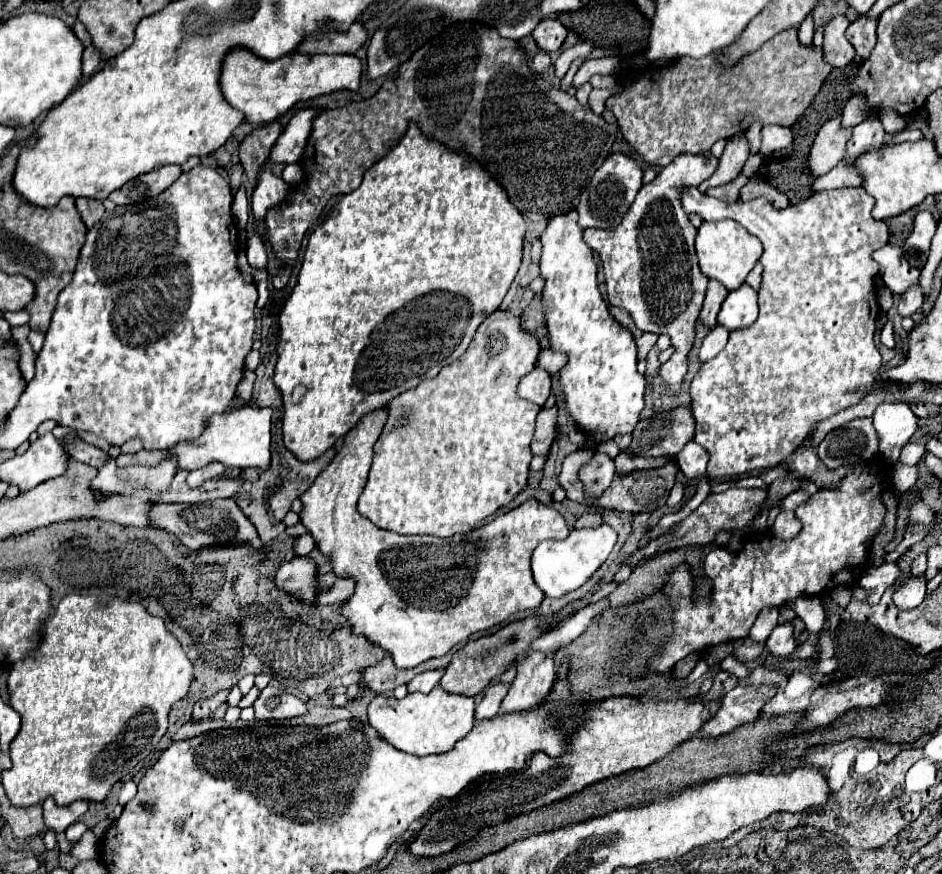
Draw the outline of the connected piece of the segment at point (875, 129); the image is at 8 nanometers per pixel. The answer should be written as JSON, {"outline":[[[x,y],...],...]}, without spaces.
{"outline":[[[861,122],[853,128],[843,158],[855,158],[861,152],[873,152],[881,148],[883,142],[885,142],[885,130],[881,122]]]}

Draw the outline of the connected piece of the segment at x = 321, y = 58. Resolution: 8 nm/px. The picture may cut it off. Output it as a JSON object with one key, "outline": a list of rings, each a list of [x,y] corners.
{"outline":[[[237,46],[229,50],[223,58],[219,86],[223,98],[239,112],[243,112],[245,122],[265,124],[283,116],[293,104],[309,100],[333,90],[357,90],[361,78],[361,62],[351,54],[285,54],[277,60],[265,60],[253,54],[249,48]]]}

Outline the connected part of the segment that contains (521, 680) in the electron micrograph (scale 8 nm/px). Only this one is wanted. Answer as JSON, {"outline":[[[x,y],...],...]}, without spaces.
{"outline":[[[533,654],[523,662],[517,662],[517,676],[501,702],[499,714],[503,716],[513,712],[535,710],[551,692],[553,680],[555,680],[553,656]]]}

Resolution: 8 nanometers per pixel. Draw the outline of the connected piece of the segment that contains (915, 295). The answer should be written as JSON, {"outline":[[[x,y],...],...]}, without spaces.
{"outline":[[[913,286],[913,290],[909,290],[909,294],[903,294],[903,296],[901,296],[899,314],[901,314],[901,318],[909,318],[909,316],[913,316],[921,306],[923,306],[921,288],[919,288],[919,286]]]}

